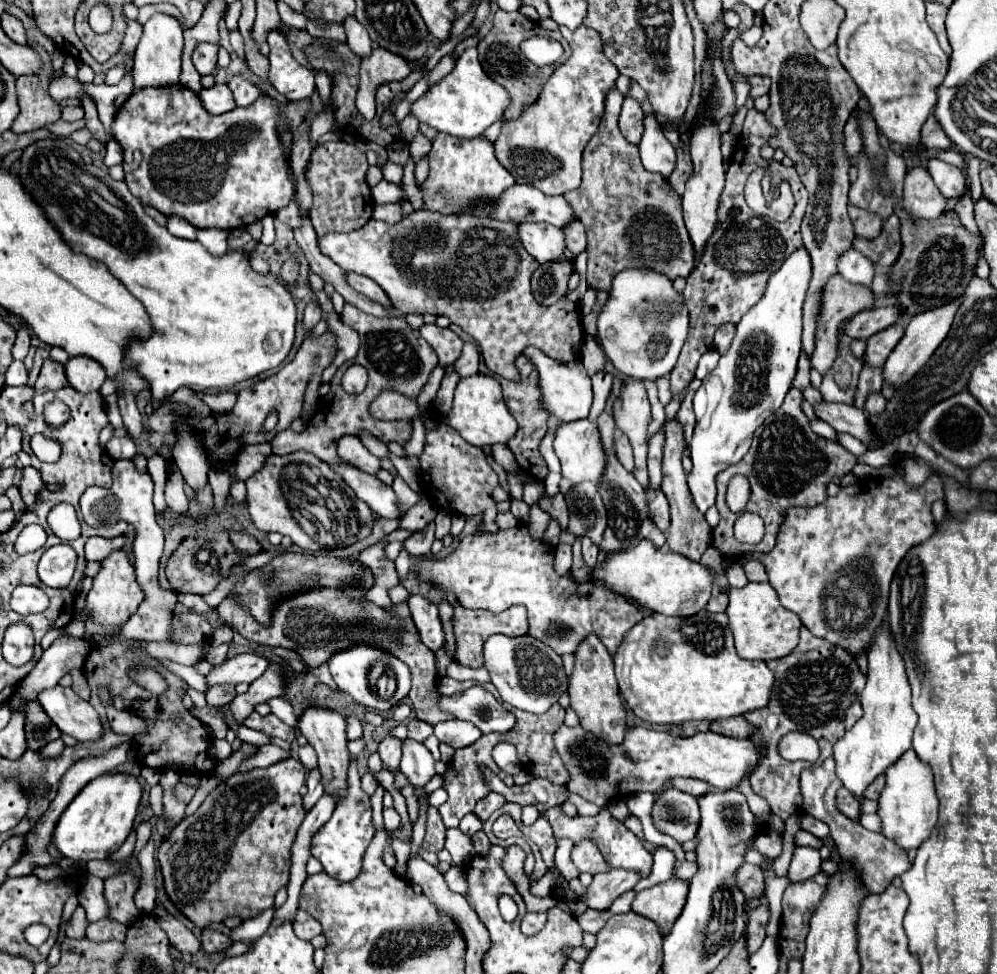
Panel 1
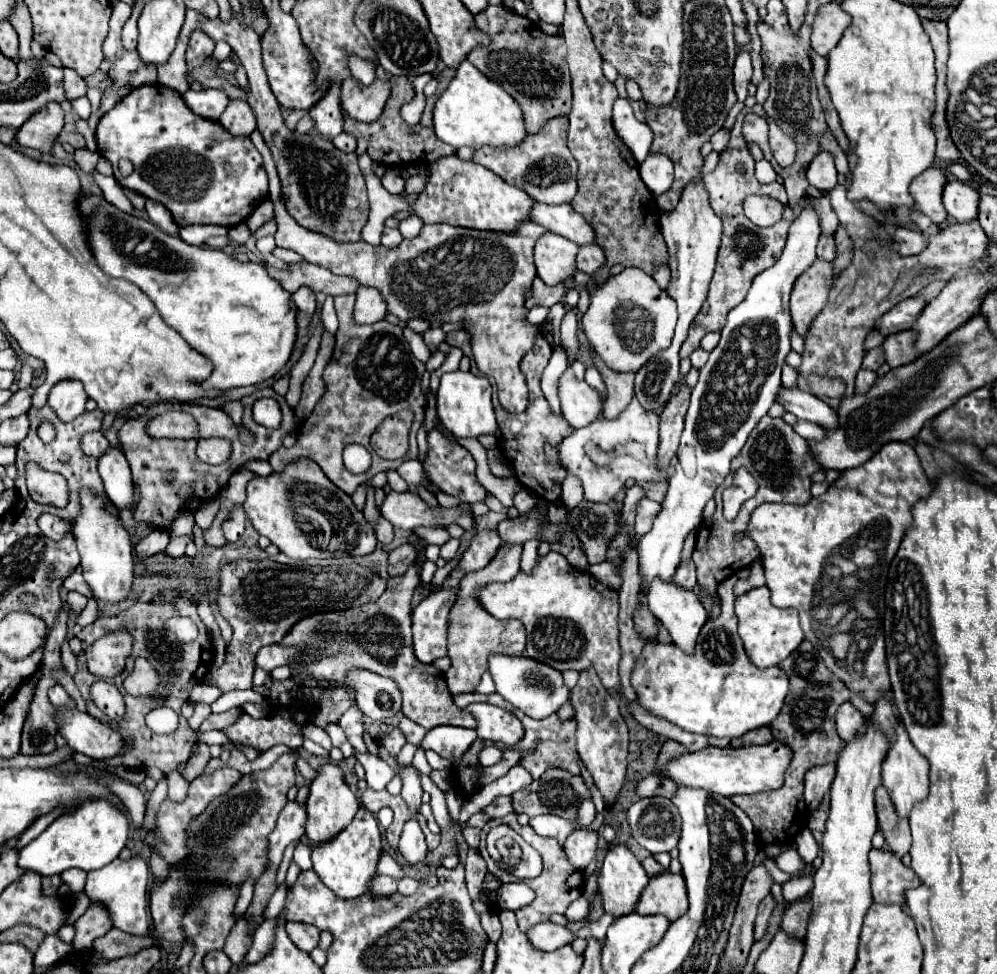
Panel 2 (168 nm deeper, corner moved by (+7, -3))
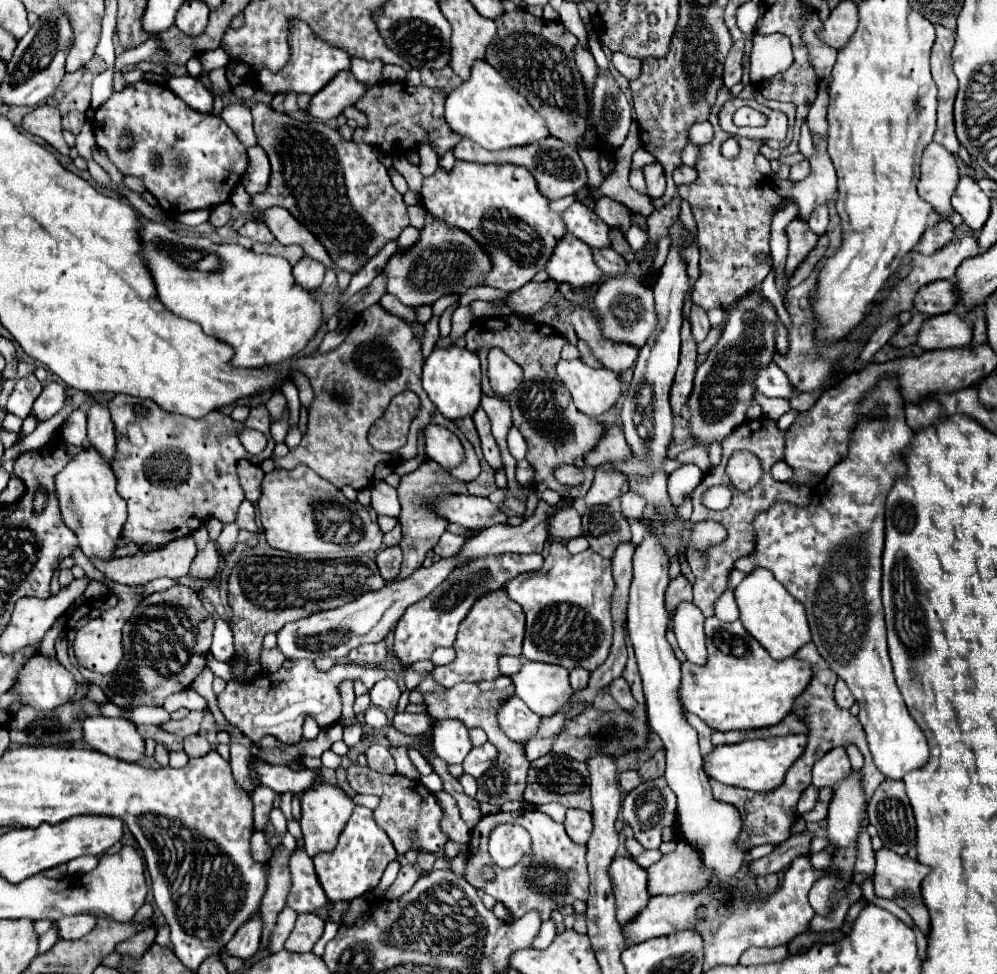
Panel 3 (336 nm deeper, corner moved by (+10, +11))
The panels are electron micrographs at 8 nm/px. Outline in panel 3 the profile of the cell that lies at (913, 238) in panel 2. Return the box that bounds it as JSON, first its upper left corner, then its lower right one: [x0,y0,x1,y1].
[917,221,955,255]

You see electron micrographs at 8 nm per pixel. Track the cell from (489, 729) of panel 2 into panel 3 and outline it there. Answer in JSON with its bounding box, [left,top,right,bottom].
[497,697,541,743]

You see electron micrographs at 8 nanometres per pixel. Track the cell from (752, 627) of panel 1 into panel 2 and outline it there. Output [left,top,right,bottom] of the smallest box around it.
[736,587,804,667]

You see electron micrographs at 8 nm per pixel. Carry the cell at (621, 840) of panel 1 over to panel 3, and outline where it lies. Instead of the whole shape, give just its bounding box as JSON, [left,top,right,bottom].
[609,857,649,925]

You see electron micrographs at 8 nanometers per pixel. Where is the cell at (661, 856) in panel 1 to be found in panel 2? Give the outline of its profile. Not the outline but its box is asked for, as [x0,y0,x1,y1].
[575,913,614,940]

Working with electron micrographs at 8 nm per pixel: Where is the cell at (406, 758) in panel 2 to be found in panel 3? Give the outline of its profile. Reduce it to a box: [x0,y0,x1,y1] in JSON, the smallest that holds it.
[433,719,473,763]

